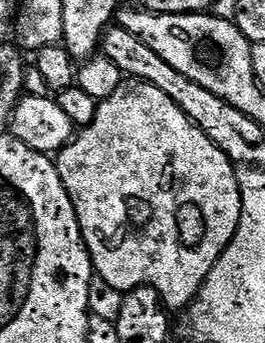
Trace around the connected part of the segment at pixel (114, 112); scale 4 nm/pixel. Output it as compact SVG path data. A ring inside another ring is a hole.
M125 79L118 86L118 90L114 90L114 94L99 101L94 118L81 132L84 133L81 136L79 133L65 148L55 153L54 163L62 178L62 186L66 186L66 194L70 194L72 199L84 246L92 255L95 275L103 279L116 292L126 293L141 286L158 290L165 308L169 310L180 308L183 304L184 307L191 305L192 301L200 295L200 287L204 285L204 279L208 277L210 270L214 270L218 258L226 251L238 230L238 222L242 214L242 198L237 165L210 139L207 132L199 128L171 100L169 94L163 93L158 86L140 79Z

